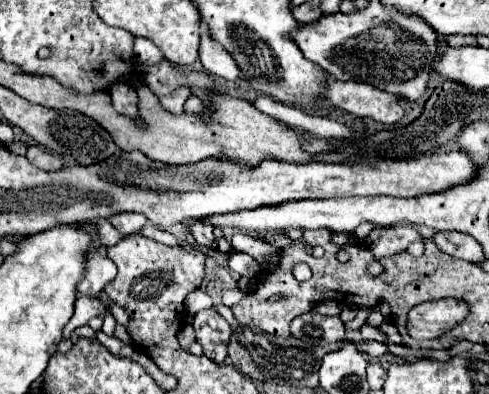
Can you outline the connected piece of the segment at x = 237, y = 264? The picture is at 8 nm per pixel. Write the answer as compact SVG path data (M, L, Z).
M232 252L230 254L230 270L240 274L240 276L260 276L260 272L262 272L260 264L244 252Z

